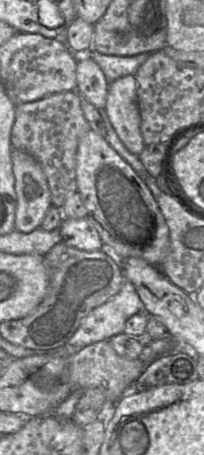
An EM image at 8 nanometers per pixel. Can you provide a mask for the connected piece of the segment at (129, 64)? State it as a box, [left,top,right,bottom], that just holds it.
[85,49,151,83]

